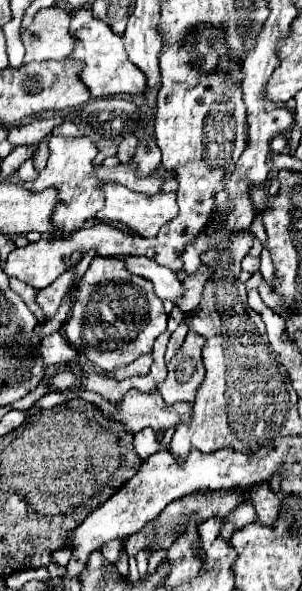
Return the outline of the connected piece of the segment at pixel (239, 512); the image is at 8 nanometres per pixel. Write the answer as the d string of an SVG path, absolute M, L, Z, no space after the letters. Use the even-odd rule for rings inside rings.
M247 503L247 505L237 507L237 509L227 517L227 521L233 523L233 527L237 527L237 529L243 529L243 527L247 527L249 523L255 523L255 521L257 521L257 515L255 515L255 509L253 509L253 503Z

